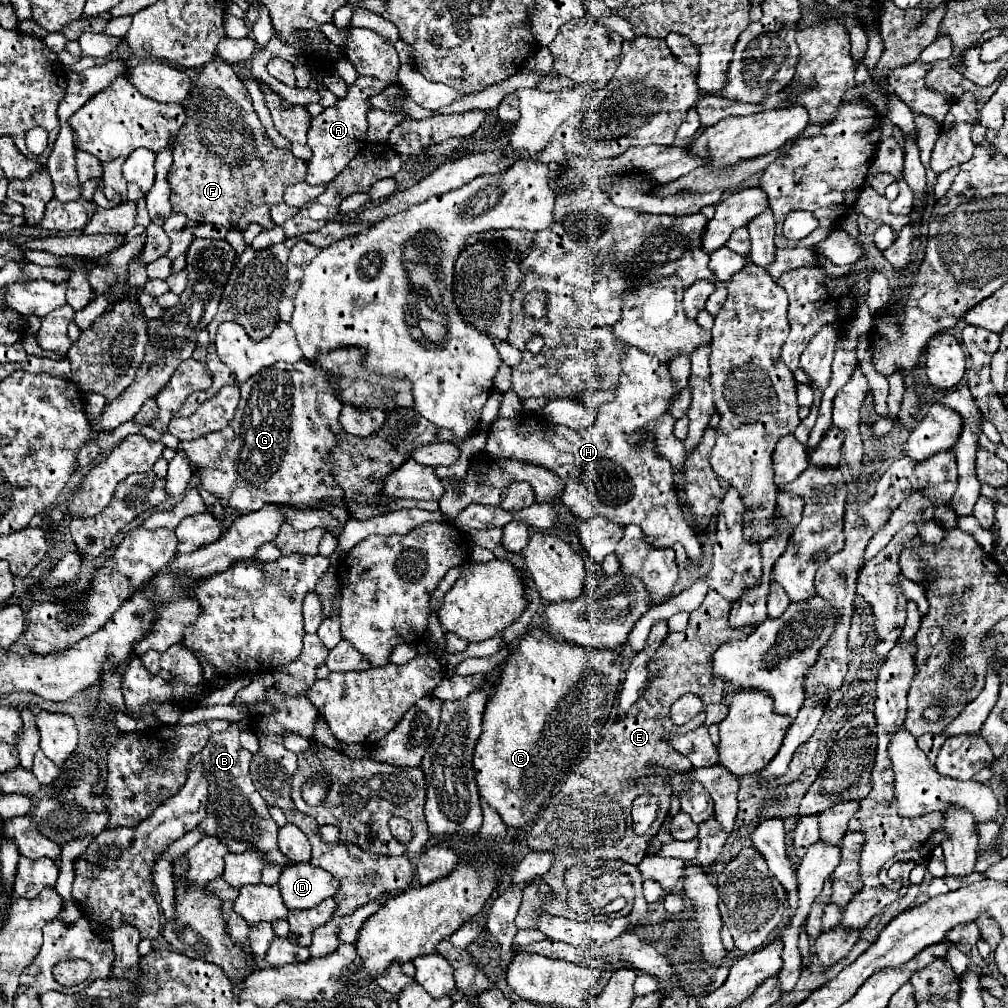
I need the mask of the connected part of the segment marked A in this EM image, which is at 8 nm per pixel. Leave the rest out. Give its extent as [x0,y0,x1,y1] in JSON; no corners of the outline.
[306,76,388,186]

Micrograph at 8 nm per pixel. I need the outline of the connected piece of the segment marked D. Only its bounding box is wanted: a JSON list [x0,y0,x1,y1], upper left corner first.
[278,864,338,910]

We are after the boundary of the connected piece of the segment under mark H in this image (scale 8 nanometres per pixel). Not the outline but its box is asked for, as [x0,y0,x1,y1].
[486,346,700,562]

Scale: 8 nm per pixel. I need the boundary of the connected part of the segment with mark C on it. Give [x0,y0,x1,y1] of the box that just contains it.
[474,628,622,828]

